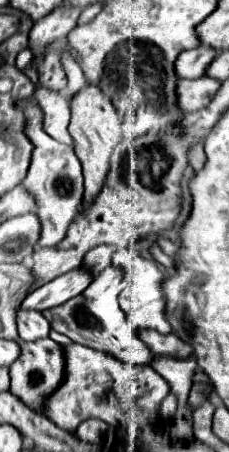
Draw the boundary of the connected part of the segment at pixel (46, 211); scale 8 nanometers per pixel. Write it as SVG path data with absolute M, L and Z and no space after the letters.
M24 98L18 102L18 108L24 112L24 118L26 118L24 130L34 146L32 162L30 162L26 178L22 180L22 186L26 186L26 190L30 190L30 194L34 194L34 202L38 202L36 214L38 214L38 220L42 222L40 246L54 246L64 238L66 228L68 228L70 220L74 218L74 214L78 214L78 202L82 202L82 194L84 194L82 166L78 162L78 156L74 154L72 146L60 144L44 132L42 110L36 100Z

